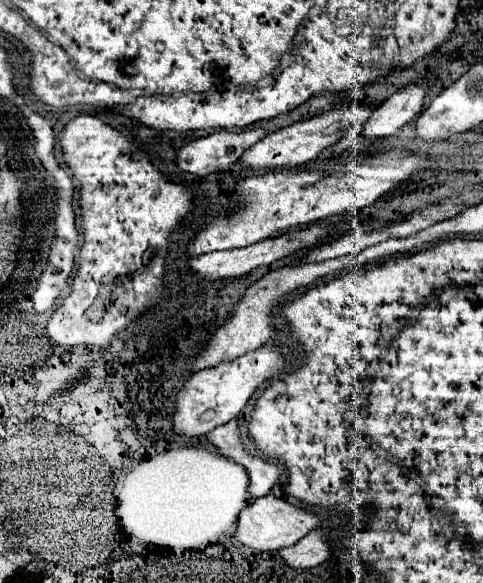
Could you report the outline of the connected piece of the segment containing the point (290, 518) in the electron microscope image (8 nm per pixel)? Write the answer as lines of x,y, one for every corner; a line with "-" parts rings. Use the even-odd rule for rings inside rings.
268,494
268,496
254,500
240,512
240,520
238,520
234,538
250,550
272,550
274,552
274,550
294,546
300,538
304,538
310,530
318,526
320,526
320,518
316,514
290,506
286,500
280,500
274,494

